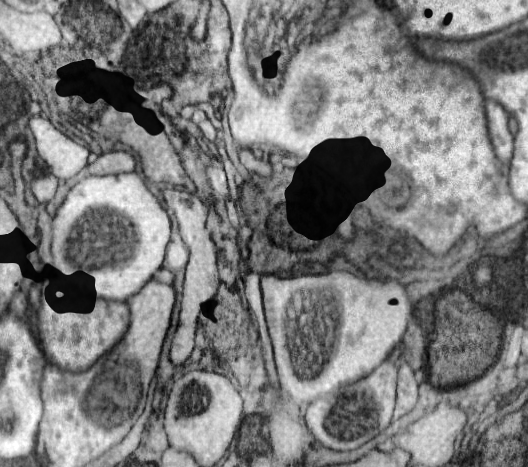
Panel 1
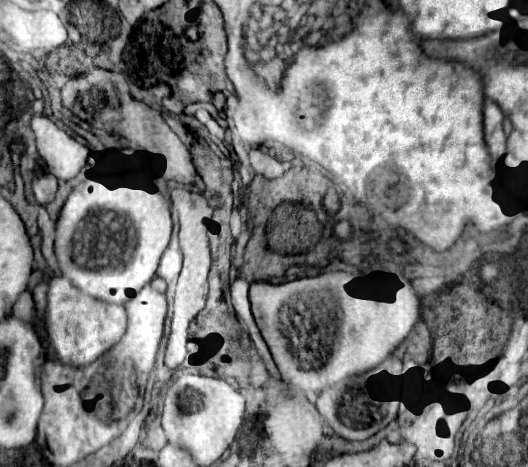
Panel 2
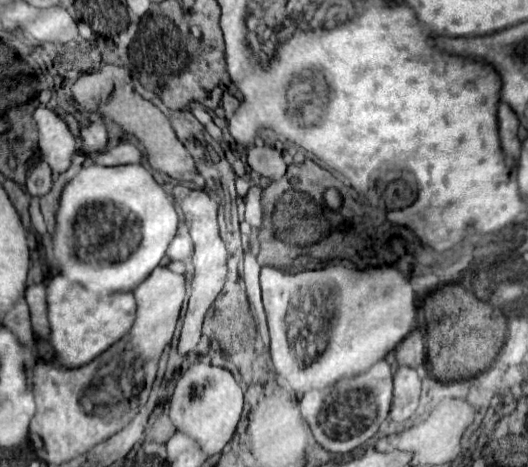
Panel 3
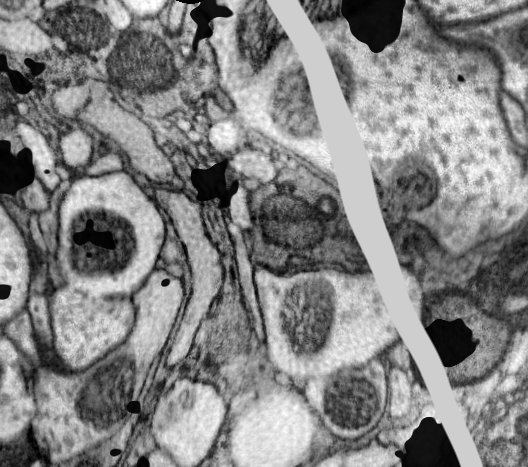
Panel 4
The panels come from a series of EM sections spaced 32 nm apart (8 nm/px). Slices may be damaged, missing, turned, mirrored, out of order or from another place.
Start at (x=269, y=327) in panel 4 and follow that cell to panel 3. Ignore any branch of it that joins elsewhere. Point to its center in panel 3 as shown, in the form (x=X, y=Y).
(x=374, y=309)

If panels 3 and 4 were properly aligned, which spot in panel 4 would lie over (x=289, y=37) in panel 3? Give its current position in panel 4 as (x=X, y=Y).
(x=282, y=43)

